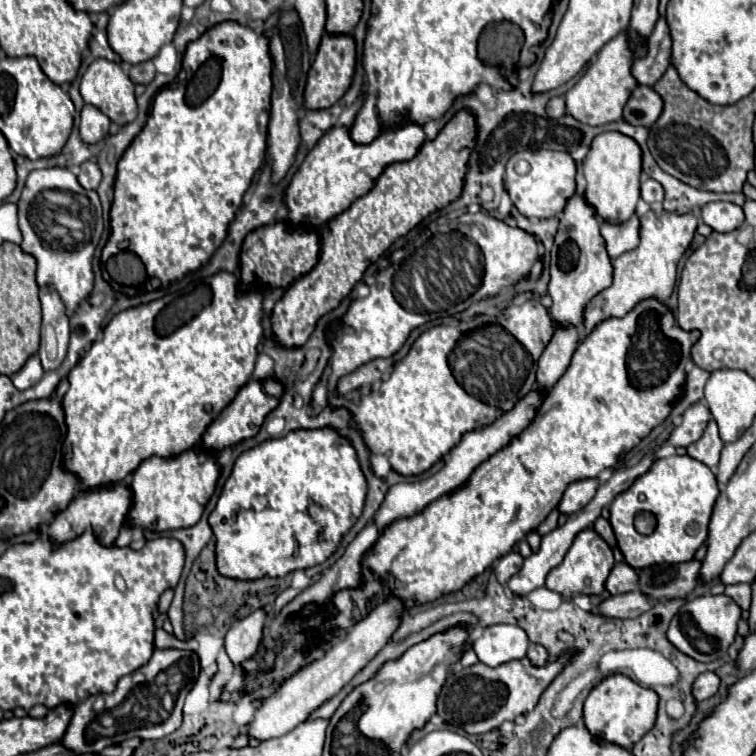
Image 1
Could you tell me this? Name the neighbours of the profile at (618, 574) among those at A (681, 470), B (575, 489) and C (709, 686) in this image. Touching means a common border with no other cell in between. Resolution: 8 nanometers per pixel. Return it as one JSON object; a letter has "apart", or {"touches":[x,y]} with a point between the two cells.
{"A":{"touches":[629,565]},"B":"apart","C":"apart"}

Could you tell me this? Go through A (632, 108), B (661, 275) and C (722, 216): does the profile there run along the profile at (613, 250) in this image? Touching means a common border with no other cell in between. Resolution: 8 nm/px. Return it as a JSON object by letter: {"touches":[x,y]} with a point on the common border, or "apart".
{"A":"apart","B":{"touches":[636,246]},"C":"apart"}

